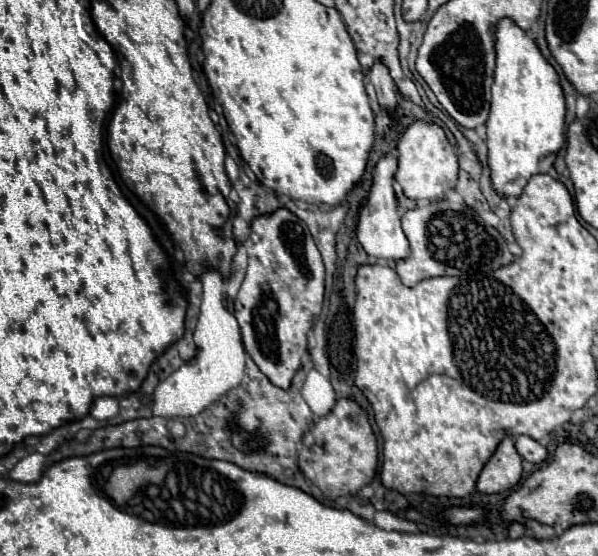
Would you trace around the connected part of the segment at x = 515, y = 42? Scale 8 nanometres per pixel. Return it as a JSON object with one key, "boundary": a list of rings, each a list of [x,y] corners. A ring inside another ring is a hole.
{"boundary":[[[510,20],[498,24],[496,72],[492,84],[490,118],[486,122],[488,168],[492,188],[498,196],[520,196],[530,176],[544,170],[564,144],[566,102],[556,70],[544,60],[536,42],[514,28]]]}

